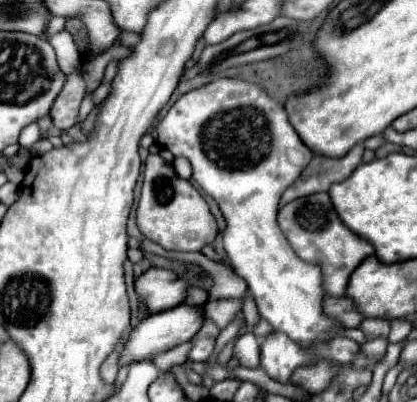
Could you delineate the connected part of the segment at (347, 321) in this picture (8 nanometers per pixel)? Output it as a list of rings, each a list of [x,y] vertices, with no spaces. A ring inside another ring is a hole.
[[[327,297],[325,299],[325,313],[333,319],[337,319],[343,327],[359,327],[365,319],[361,311],[357,309],[357,303],[349,297]]]

